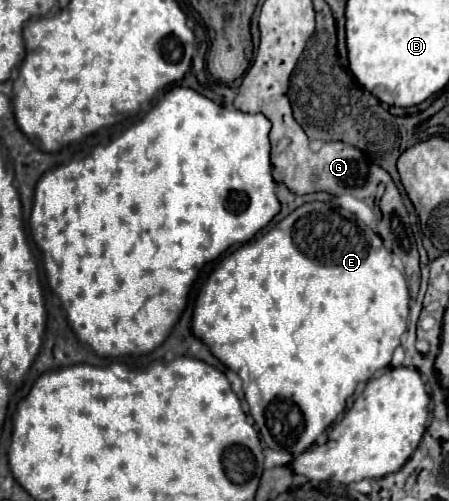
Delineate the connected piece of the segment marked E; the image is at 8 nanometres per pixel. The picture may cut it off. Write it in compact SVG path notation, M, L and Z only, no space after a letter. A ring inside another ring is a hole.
M314 201L314 203L304 203L302 207L298 207L296 211L292 211L286 219L282 219L278 225L274 225L270 231L266 231L264 235L256 237L254 241L238 247L236 251L232 251L230 255L226 255L208 275L208 279L204 281L196 305L194 305L194 315L192 315L192 333L194 337L198 337L204 345L208 345L208 349L212 351L214 357L218 357L228 369L232 369L234 373L240 375L242 379L242 389L244 389L244 399L248 403L250 415L254 419L254 423L260 429L260 437L262 443L266 447L272 449L286 449L292 455L300 455L300 451L306 451L318 437L320 433L324 433L332 421L336 421L338 415L344 413L346 407L346 399L350 395L354 395L356 385L360 381L368 381L370 375L376 369L382 369L384 365L390 363L392 351L400 345L400 335L406 331L406 319L408 319L408 301L410 301L410 293L408 293L408 285L406 285L406 277L400 269L394 267L392 263L392 255L390 251L384 247L382 239L364 229L362 225L358 225L358 221L348 219L340 209L336 209L332 203L322 203L322 201ZM338 295L342 297L342 305L332 305L330 307L330 297Z

